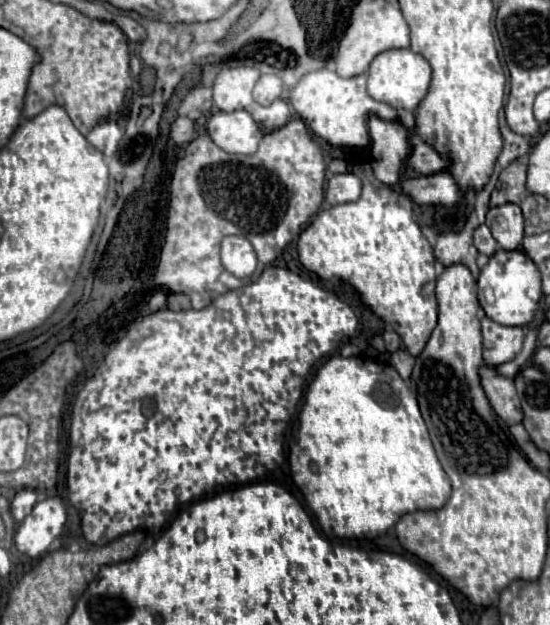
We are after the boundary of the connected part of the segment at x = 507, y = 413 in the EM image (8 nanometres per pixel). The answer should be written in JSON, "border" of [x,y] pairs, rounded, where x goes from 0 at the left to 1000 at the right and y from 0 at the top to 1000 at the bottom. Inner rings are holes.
{"border":[[[878,584],[871,590],[871,603],[875,603],[878,626],[882,626],[882,632],[885,632],[889,645],[893,645],[893,651],[896,651],[896,658],[922,680],[947,677],[951,661],[947,661],[947,648],[944,648],[944,635],[940,635],[933,606],[911,603],[904,597],[904,590],[889,587],[889,584]]]}

